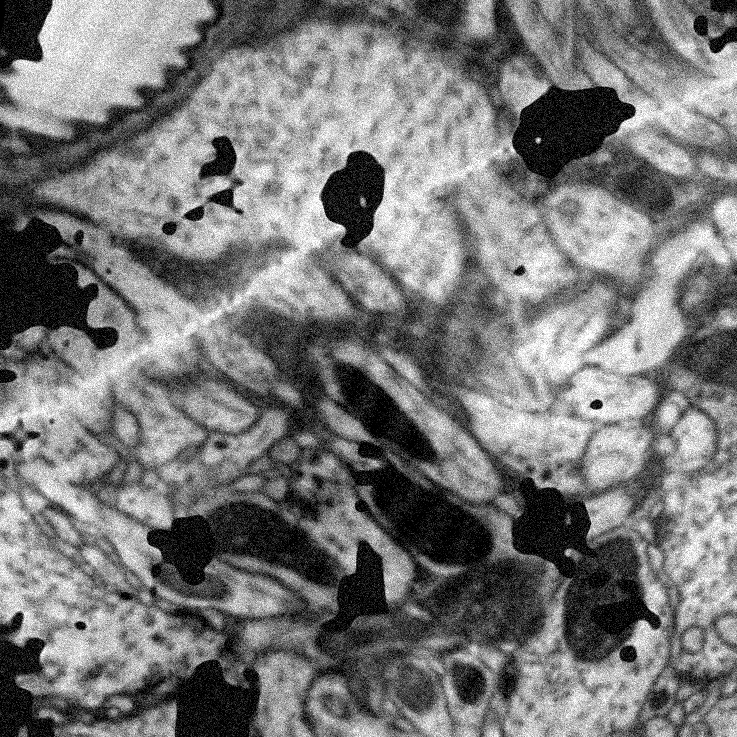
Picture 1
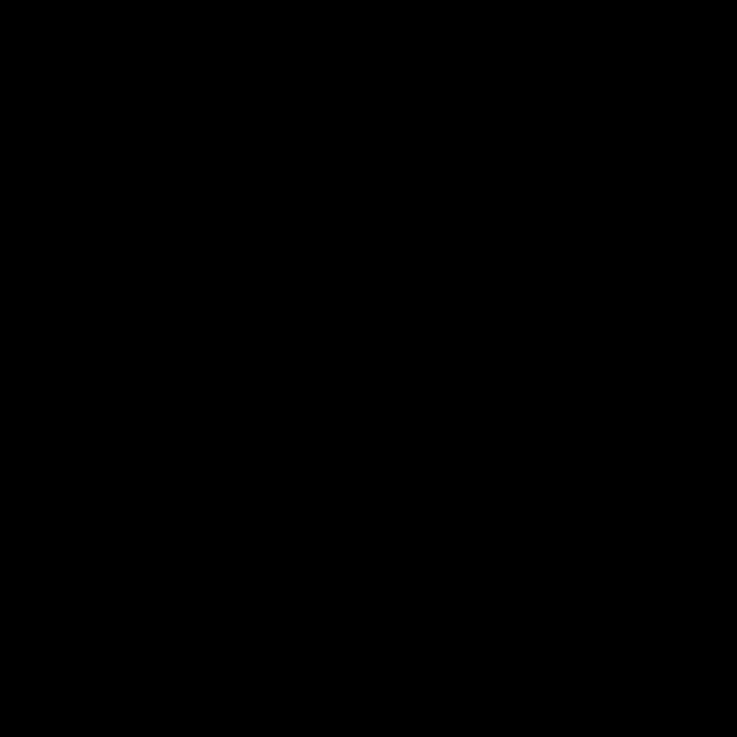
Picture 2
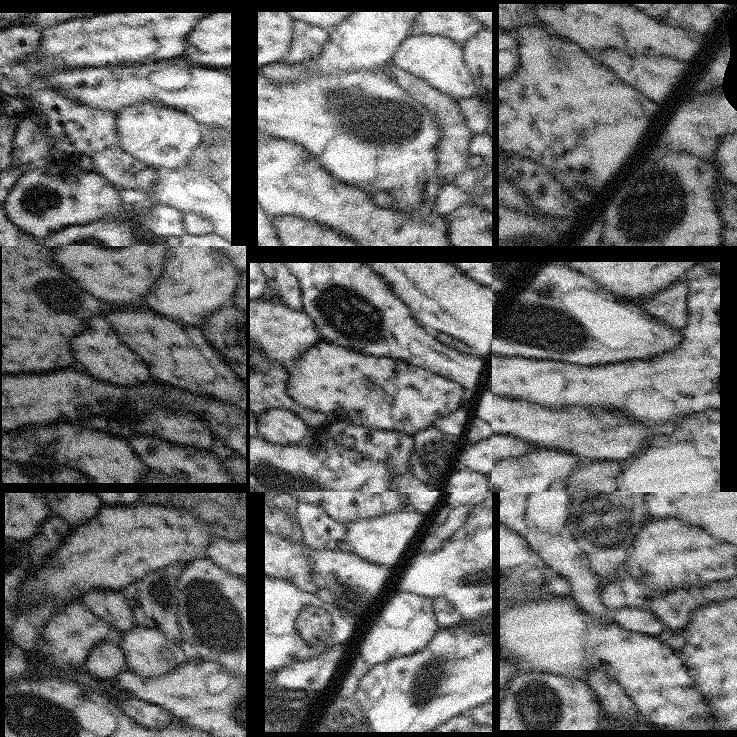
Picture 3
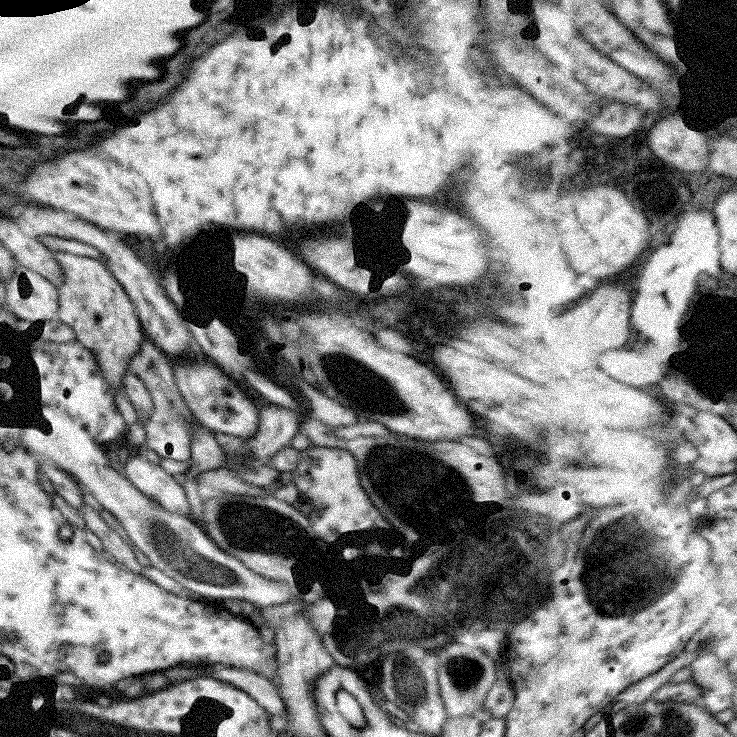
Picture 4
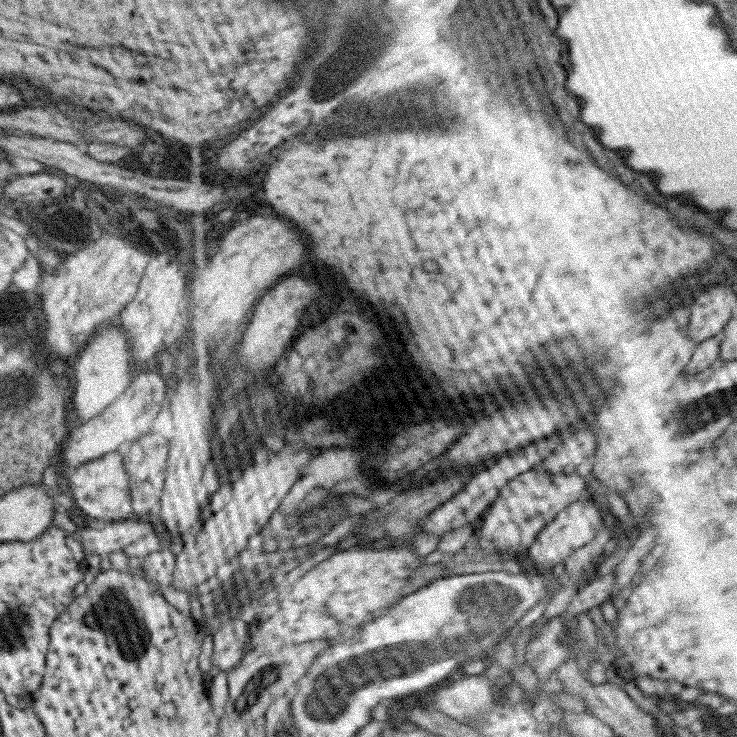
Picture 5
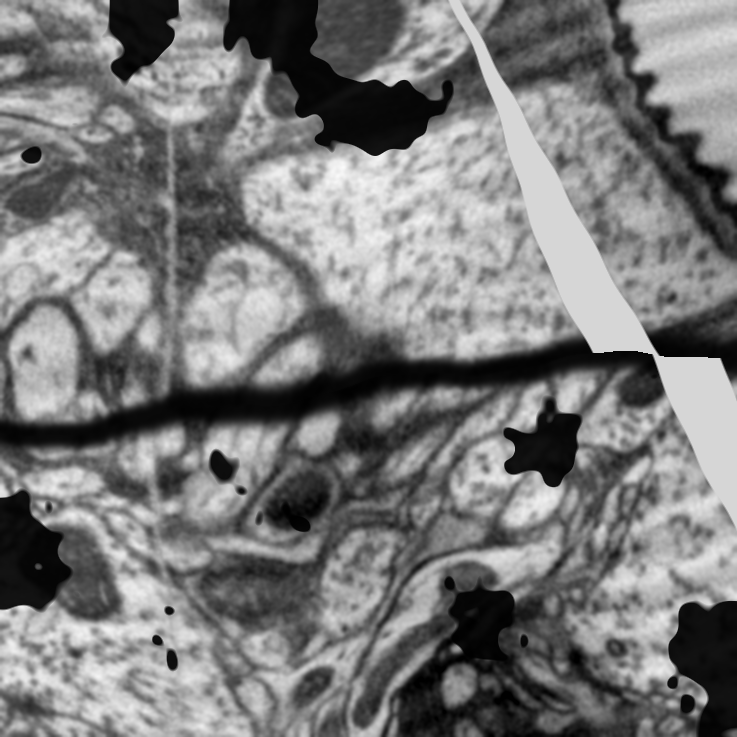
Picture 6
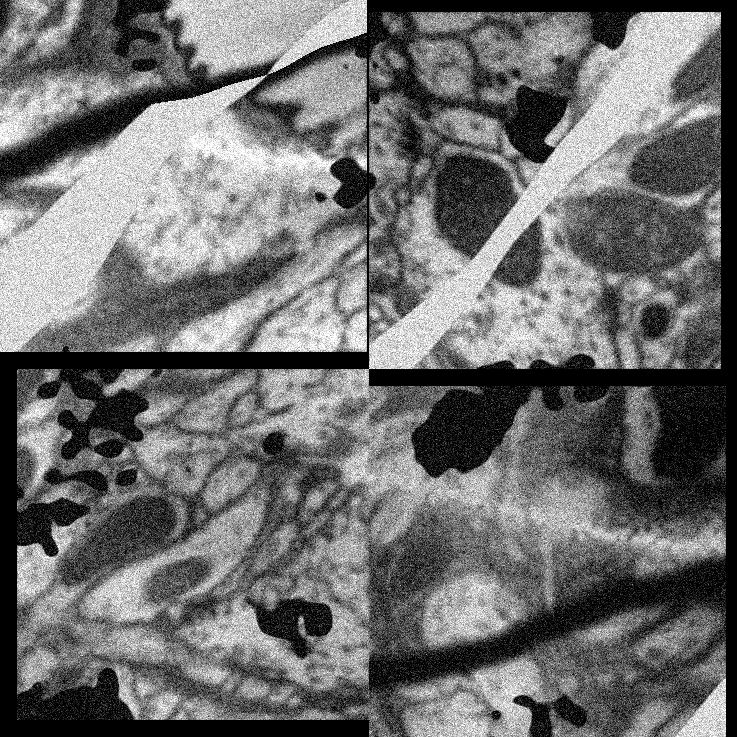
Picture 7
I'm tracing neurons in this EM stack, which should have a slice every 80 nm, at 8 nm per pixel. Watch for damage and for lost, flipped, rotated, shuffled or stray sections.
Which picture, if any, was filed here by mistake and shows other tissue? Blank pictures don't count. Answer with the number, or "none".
3

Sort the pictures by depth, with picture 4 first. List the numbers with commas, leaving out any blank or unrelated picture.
4, 1, 7, 6, 5

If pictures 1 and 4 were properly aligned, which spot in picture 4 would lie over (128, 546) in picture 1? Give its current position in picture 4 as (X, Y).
(140, 525)

